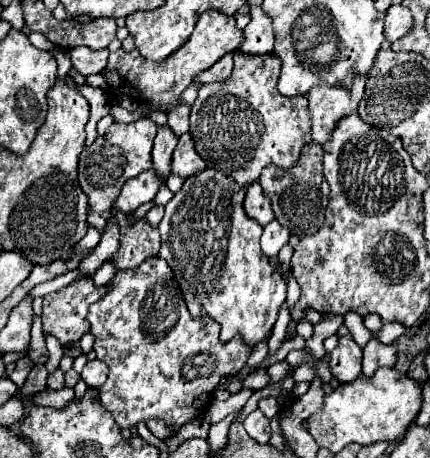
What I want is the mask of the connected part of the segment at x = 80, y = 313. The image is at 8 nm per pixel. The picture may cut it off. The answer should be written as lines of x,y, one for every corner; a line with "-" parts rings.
84,276
80,280
74,280
72,284
68,284
66,288
44,296
44,308
42,308
42,324
44,324
44,334
52,334
58,338
58,342
62,346
70,344
70,342
78,342
84,334
86,334
86,312
88,306
98,302
100,298
104,298
104,294
110,290
110,284
104,286
96,286
92,276

